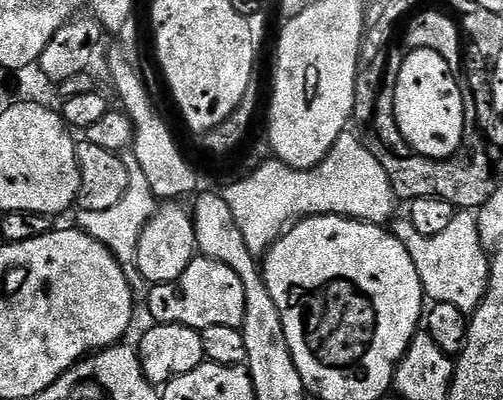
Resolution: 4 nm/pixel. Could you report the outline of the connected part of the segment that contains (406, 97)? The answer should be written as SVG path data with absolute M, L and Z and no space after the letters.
M411 50L410 53L406 55L401 64L400 75L397 76L395 82L395 112L396 112L396 124L397 128L400 129L400 134L404 140L411 146L412 151L416 155L423 158L435 158L435 159L447 159L453 157L456 153L461 150L464 145L463 134L468 133L468 128L465 124L465 104L462 103L462 85L460 80L457 79L456 71L449 68L449 64L445 64L445 60L441 60L441 56L437 56L437 52L429 52L428 50Z

